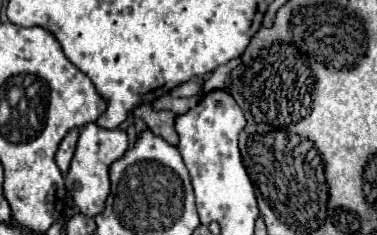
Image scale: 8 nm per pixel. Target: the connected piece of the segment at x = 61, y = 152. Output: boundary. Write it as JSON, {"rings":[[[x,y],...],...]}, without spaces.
{"rings":[[[72,129],[72,131],[68,131],[68,135],[62,139],[62,143],[60,143],[58,151],[56,151],[56,165],[58,165],[58,169],[60,169],[64,175],[68,173],[68,167],[70,167],[74,149],[76,149],[78,133],[80,133],[80,129]]]}

